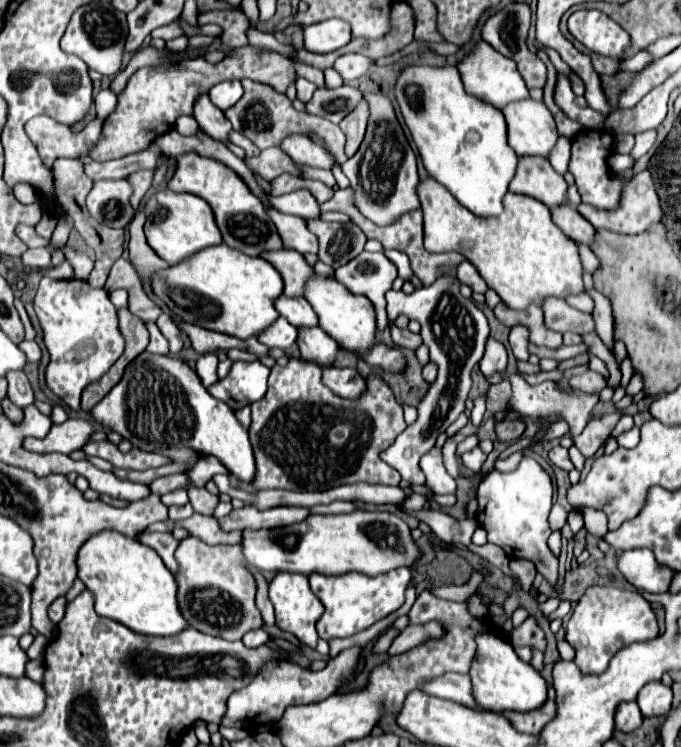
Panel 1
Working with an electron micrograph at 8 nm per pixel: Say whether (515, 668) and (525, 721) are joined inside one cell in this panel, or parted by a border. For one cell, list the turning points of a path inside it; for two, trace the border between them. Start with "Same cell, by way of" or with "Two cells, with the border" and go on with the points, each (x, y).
Two cells, with the border (499, 713), (502, 711), (535, 711), (537, 708), (542, 707), (542, 705), (546, 703), (548, 687)

